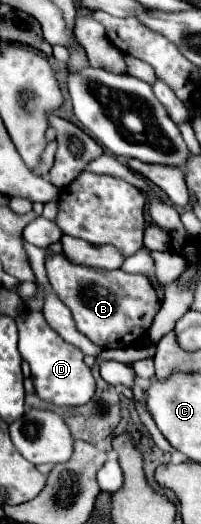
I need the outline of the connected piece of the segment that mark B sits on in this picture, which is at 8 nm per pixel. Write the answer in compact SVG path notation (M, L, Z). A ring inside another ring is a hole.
M64 255L48 257L46 271L52 273L52 277L48 277L52 291L72 311L78 331L84 333L98 347L126 349L134 345L148 333L154 315L160 309L156 291L152 289L146 275L132 275L120 269L106 271L82 267L70 263Z

